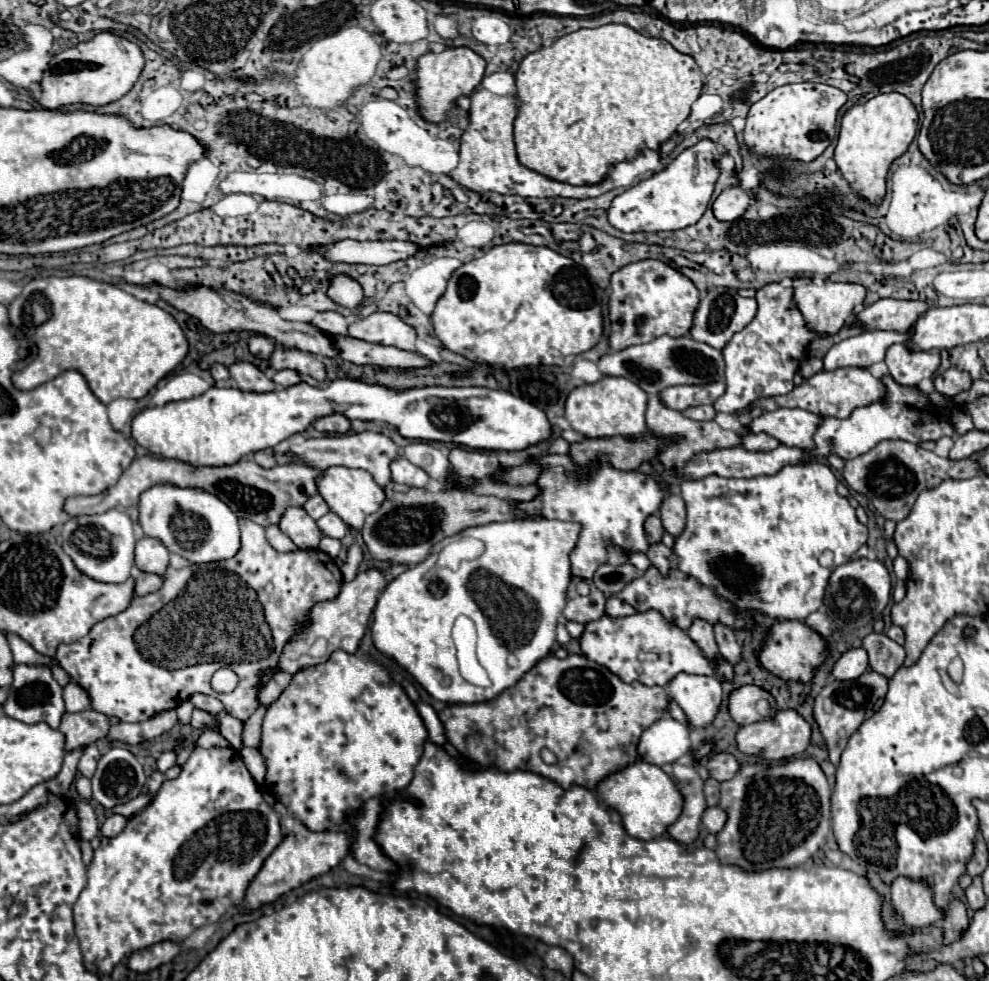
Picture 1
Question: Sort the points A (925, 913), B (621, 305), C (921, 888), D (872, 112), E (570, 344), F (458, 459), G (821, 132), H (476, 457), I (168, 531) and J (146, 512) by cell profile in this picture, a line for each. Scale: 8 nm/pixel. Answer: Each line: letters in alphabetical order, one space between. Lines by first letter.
A C
B
D
E
F H
G
I J

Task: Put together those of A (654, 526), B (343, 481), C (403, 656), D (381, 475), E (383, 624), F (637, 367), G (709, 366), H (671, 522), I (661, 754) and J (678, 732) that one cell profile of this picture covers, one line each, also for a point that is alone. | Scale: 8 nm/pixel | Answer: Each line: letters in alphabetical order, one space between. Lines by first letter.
A
B
C E
D
F G
H
I J

